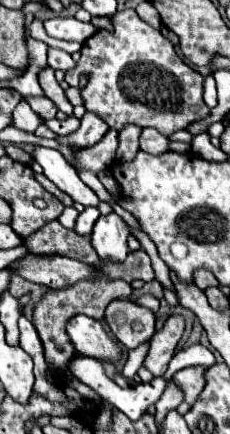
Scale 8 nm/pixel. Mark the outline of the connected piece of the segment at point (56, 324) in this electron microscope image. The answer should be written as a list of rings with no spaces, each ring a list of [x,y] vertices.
[[[99,274],[93,282],[77,282],[65,290],[51,290],[49,294],[45,294],[45,298],[34,307],[32,322],[43,340],[45,360],[47,360],[49,368],[51,370],[65,368],[71,362],[71,356],[75,352],[75,348],[65,332],[65,320],[69,320],[75,314],[87,314],[87,316],[93,316],[95,320],[101,320],[109,302],[113,302],[117,298],[129,298],[129,294],[131,294],[131,286],[127,282],[109,280],[103,274]]]

